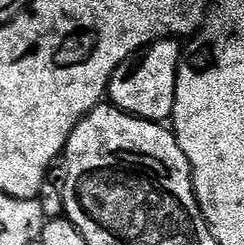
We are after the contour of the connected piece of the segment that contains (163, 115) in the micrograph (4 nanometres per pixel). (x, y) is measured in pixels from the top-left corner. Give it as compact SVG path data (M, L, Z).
M172 37L157 39L144 48L139 58L135 60L136 67L128 65L115 71L108 82L107 98L112 106L136 115L140 119L148 119L152 123L171 120L176 100L176 74L182 54L181 44L176 43L179 42Z

